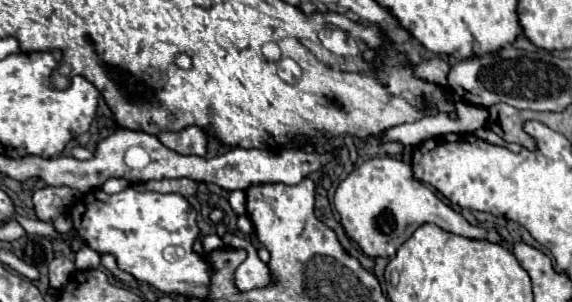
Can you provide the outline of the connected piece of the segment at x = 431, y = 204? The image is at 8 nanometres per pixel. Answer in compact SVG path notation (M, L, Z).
M384 156L384 158L370 158L362 166L354 168L344 182L336 188L336 212L340 214L340 224L344 232L358 242L362 252L370 258L392 258L400 244L412 236L412 232L432 222L452 234L460 234L474 240L490 240L498 242L500 236L496 230L484 230L472 226L462 214L454 212L446 206L426 184L412 178L412 168L402 160Z

